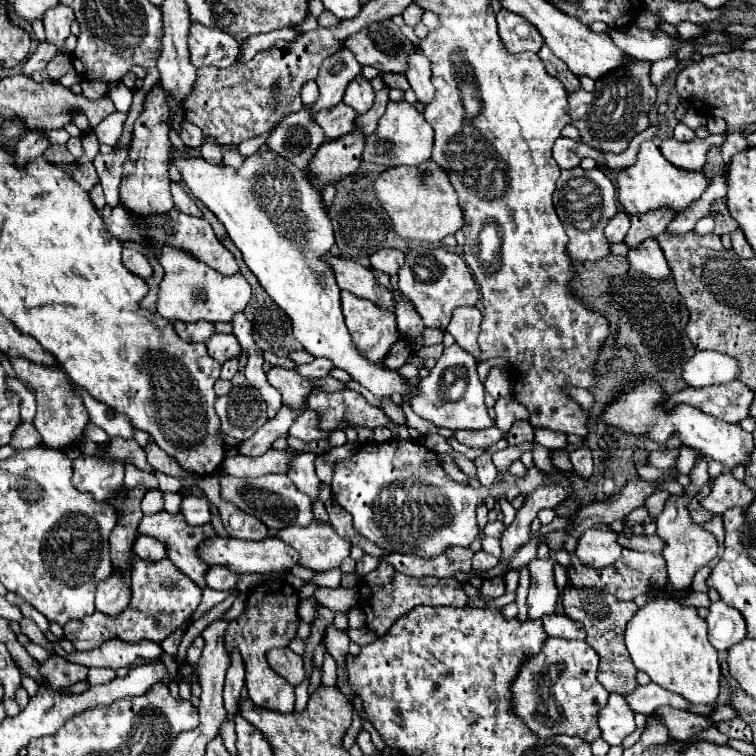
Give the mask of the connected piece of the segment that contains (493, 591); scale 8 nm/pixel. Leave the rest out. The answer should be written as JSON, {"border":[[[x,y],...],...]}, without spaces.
{"border":[[[493,578],[493,580],[483,580],[483,586],[481,586],[481,596],[487,598],[487,600],[495,600],[499,596],[505,594],[505,584],[503,584],[503,578]]]}

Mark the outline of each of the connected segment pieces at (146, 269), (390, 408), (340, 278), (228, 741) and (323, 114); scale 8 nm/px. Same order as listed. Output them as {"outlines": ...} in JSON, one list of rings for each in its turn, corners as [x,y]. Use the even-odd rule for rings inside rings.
{"outlines":[[[[125,248],[123,250],[123,264],[129,272],[133,272],[139,278],[149,278],[153,274],[149,260],[145,258],[145,254],[141,254],[139,250],[133,248]]],[[[385,398],[383,400],[383,404],[381,404],[381,408],[385,410],[385,414],[395,422],[395,424],[407,424],[407,420],[405,420],[405,414],[403,414],[403,410],[397,406],[397,404],[393,404],[389,398]]],[[[325,254],[323,260],[327,264],[331,264],[333,268],[333,274],[335,274],[335,280],[339,284],[339,288],[343,290],[349,290],[351,294],[355,296],[361,296],[361,298],[369,298],[371,302],[375,302],[377,306],[381,308],[389,308],[391,312],[395,310],[395,300],[393,300],[393,294],[379,286],[371,274],[369,268],[361,266],[359,262],[353,262],[353,260],[345,260],[345,258],[337,258],[333,254]]],[[[223,720],[221,728],[219,728],[219,736],[223,738],[225,748],[227,748],[231,754],[237,754],[237,748],[235,748],[235,726],[233,726],[231,720]]],[[[337,104],[329,110],[321,110],[315,114],[315,122],[325,130],[329,140],[337,140],[337,136],[345,136],[355,128],[357,112],[347,104]]]]}

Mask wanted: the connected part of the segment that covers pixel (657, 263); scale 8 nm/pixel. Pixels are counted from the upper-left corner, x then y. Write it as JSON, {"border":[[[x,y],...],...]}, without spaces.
{"border":[[[653,238],[631,248],[629,254],[627,254],[627,260],[635,270],[639,270],[639,272],[643,272],[651,278],[665,278],[665,276],[671,274],[663,252]]]}

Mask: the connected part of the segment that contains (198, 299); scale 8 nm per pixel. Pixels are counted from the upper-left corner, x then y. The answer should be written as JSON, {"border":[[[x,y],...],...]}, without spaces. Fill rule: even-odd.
{"border":[[[165,244],[159,254],[159,262],[165,270],[165,276],[159,284],[159,298],[157,298],[157,312],[167,318],[169,322],[231,322],[231,318],[245,310],[251,300],[251,286],[241,274],[235,276],[221,276],[217,270],[209,268],[205,262],[189,256],[189,252],[181,252],[171,244]]]}

